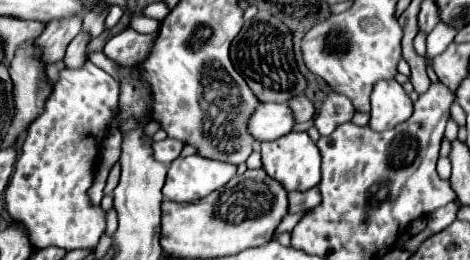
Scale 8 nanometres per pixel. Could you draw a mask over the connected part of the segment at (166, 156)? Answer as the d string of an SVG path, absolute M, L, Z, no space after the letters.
M166 138L162 142L154 142L152 144L152 150L154 150L154 158L158 162L164 162L164 164L170 164L172 160L176 160L182 152L186 144L180 142L180 140L174 140L174 138Z

